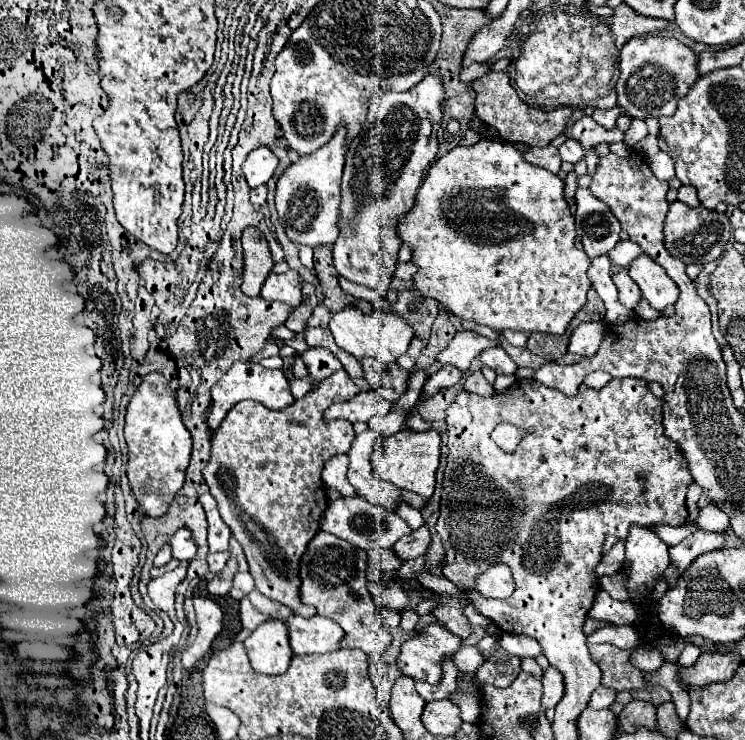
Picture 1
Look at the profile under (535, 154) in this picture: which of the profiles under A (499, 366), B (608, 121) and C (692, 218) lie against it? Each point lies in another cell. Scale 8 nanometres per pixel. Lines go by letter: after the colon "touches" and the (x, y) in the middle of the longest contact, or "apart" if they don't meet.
A: apart
B: apart
C: apart

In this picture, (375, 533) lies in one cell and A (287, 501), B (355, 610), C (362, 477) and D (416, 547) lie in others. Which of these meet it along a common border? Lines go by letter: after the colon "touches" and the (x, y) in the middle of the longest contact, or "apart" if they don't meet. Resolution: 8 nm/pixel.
A: touches (322, 516)
B: touches (344, 540)
C: touches (374, 503)
D: touches (399, 539)

